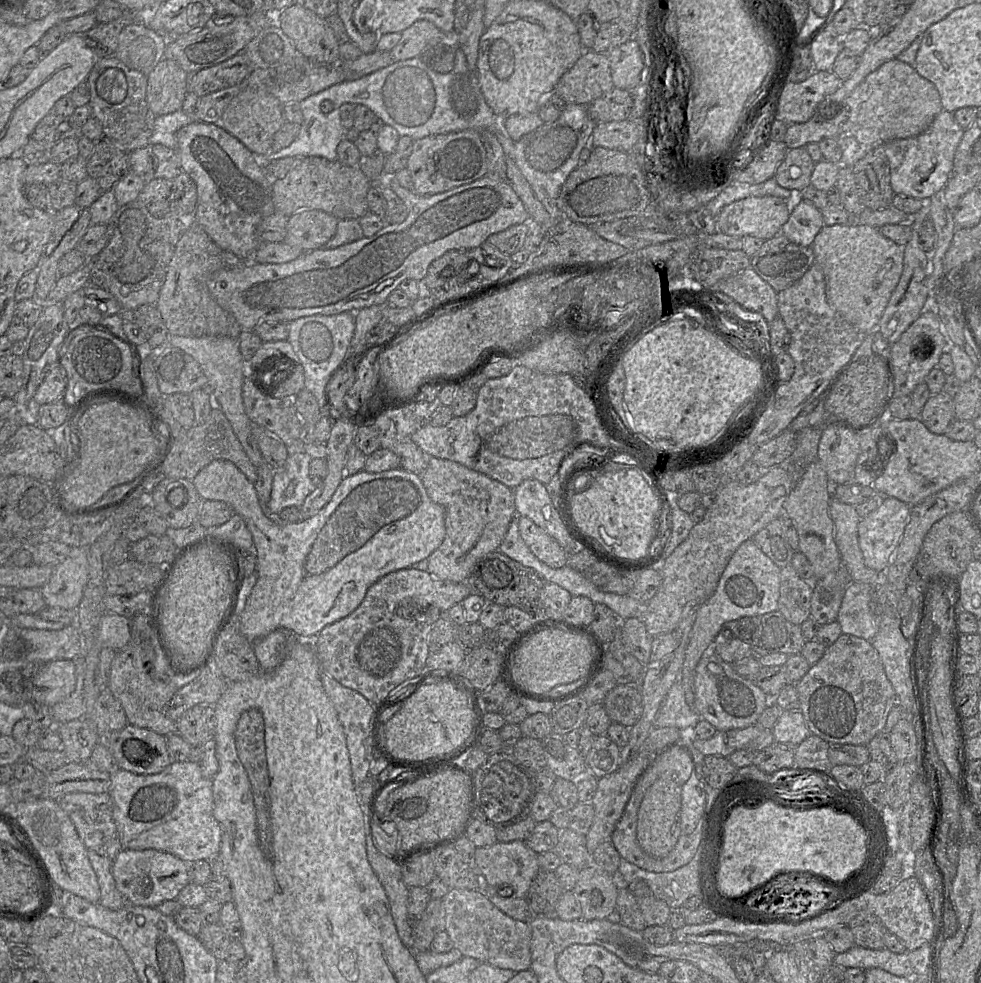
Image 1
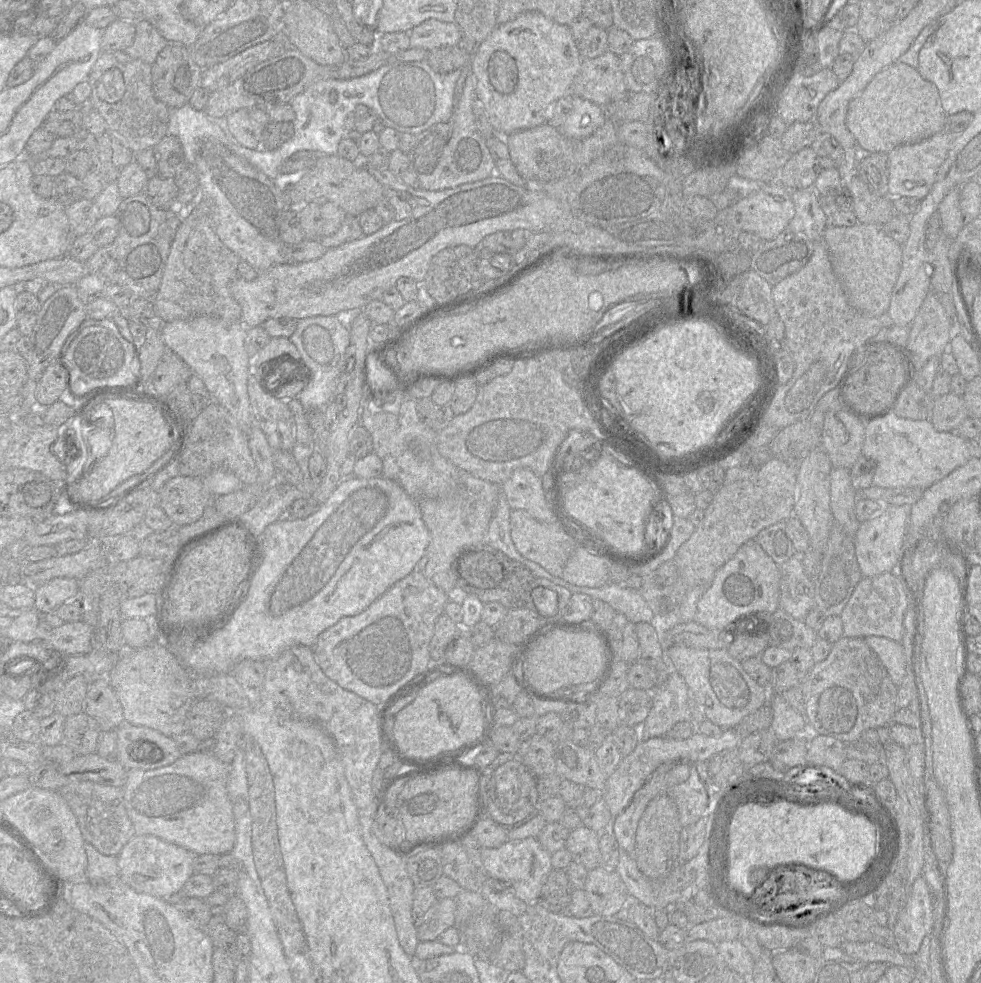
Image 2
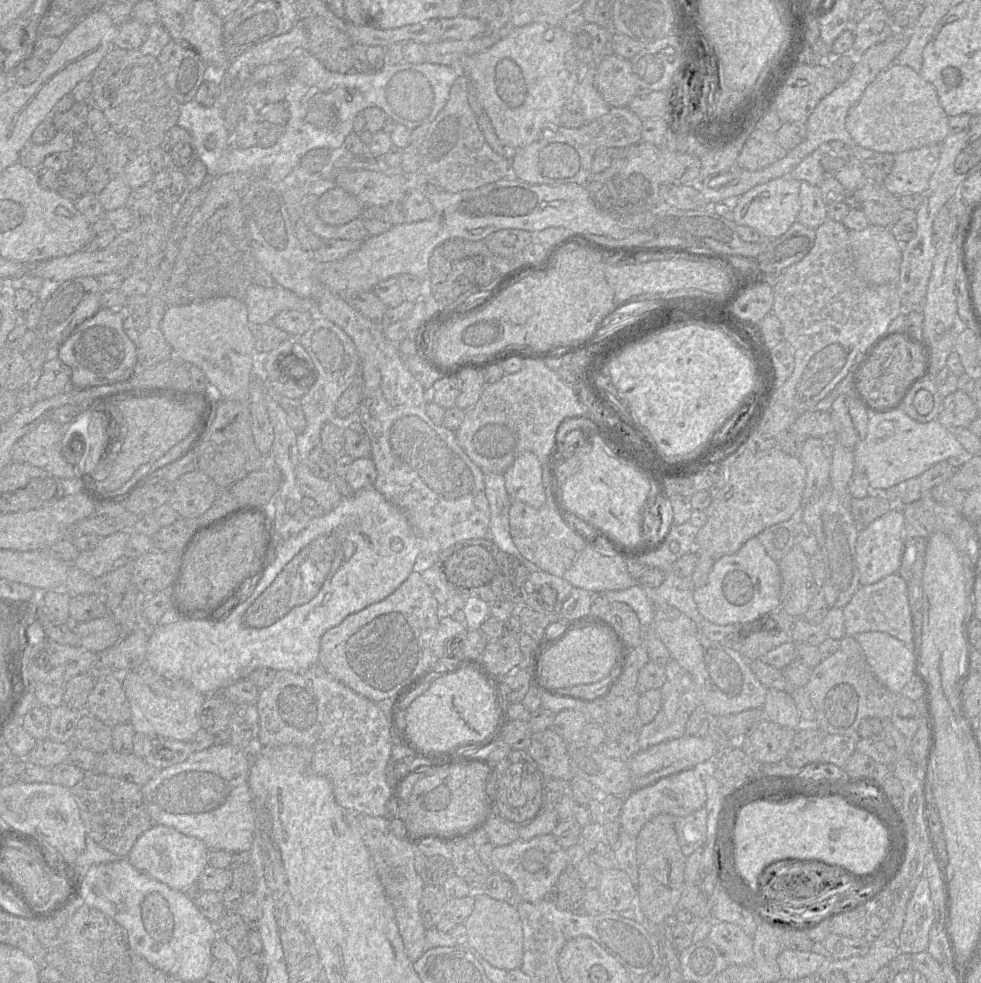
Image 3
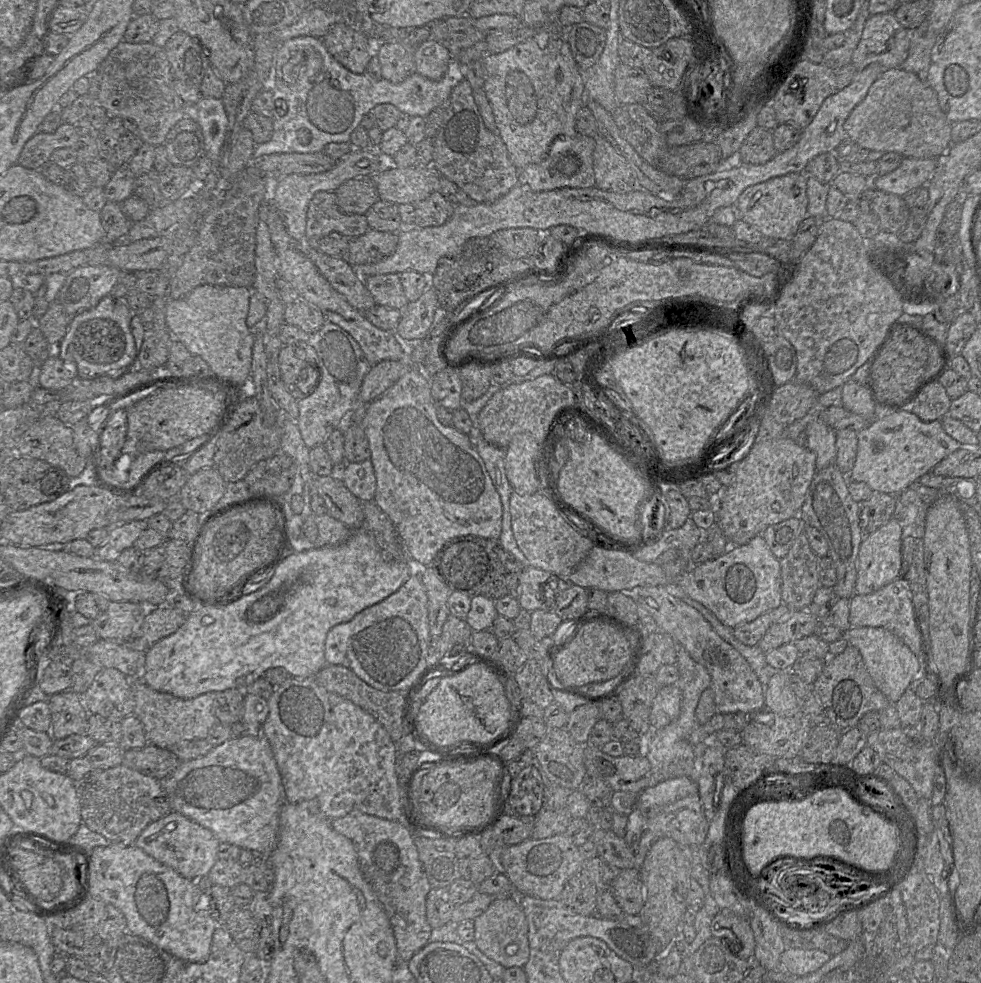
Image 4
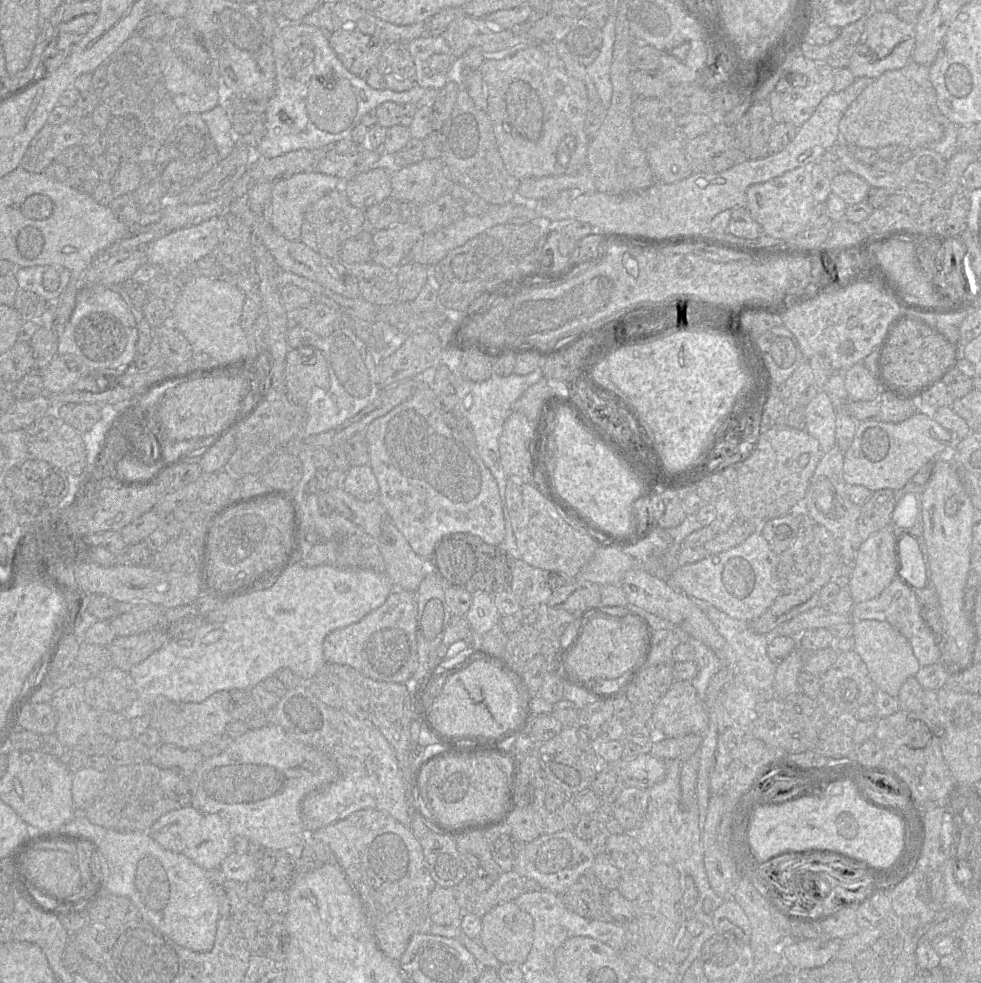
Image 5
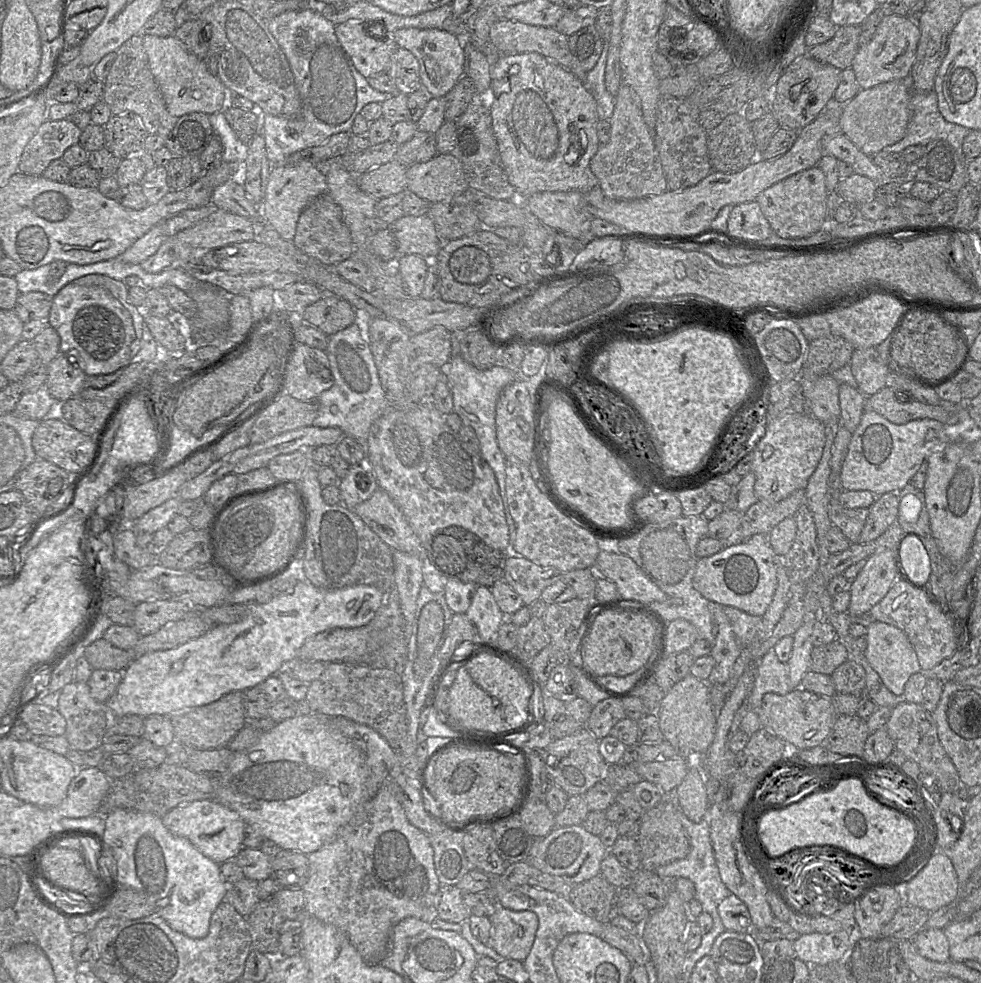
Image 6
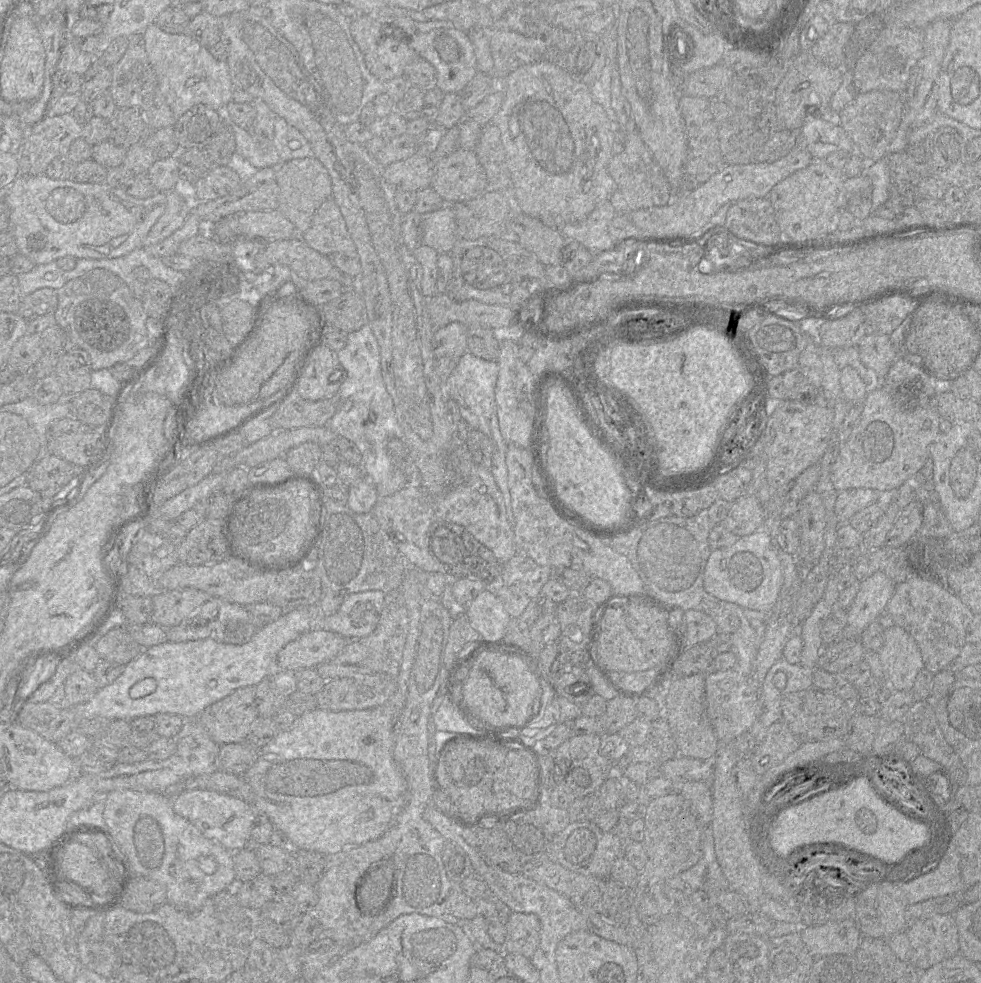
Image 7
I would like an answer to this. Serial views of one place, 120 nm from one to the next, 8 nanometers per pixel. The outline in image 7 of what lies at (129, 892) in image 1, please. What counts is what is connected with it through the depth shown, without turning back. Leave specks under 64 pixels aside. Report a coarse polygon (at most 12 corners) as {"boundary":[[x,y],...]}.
{"boundary":[[186,790],[173,810],[206,838],[236,852],[258,813],[236,797]]}

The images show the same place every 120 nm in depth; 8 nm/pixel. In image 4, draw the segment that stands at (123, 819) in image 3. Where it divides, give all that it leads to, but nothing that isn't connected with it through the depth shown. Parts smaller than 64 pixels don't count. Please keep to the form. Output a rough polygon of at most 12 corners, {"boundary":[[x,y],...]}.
{"boundary":[[122,764],[76,783],[82,822],[134,844],[172,811],[160,780]]}

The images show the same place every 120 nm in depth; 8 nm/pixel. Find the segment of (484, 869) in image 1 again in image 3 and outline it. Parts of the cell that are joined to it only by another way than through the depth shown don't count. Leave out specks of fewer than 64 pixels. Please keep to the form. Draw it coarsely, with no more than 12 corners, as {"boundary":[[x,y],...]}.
{"boundary":[[552,834],[494,846],[492,868],[523,901],[545,899],[569,866]]}

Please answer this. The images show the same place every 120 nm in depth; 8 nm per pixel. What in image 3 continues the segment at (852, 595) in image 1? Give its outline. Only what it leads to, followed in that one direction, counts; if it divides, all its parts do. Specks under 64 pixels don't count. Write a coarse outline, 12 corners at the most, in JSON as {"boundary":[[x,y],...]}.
{"boundary":[[905,580],[860,585],[843,607],[845,634],[885,632],[910,647]]}

